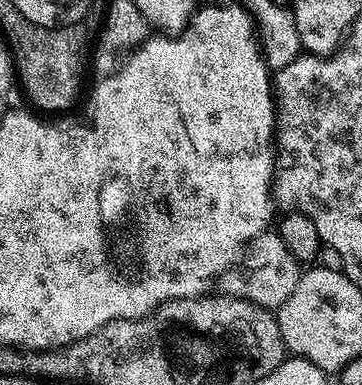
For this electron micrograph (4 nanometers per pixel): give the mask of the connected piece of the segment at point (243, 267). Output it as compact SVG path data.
M264 233L246 248L236 266L219 276L217 287L224 295L232 295L268 309L278 309L285 301L289 301L293 289L297 289L300 274L300 263L295 260L293 253L289 253L289 249L285 249L285 241L279 234Z

